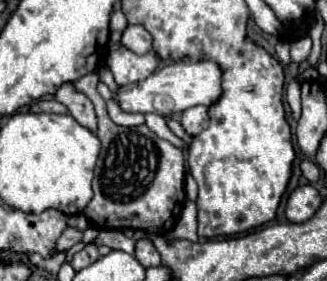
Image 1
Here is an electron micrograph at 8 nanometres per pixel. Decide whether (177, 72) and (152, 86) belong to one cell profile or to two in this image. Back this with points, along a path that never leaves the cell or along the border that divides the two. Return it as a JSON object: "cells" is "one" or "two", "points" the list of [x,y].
{"cells":"one","points":[[172,78]]}

